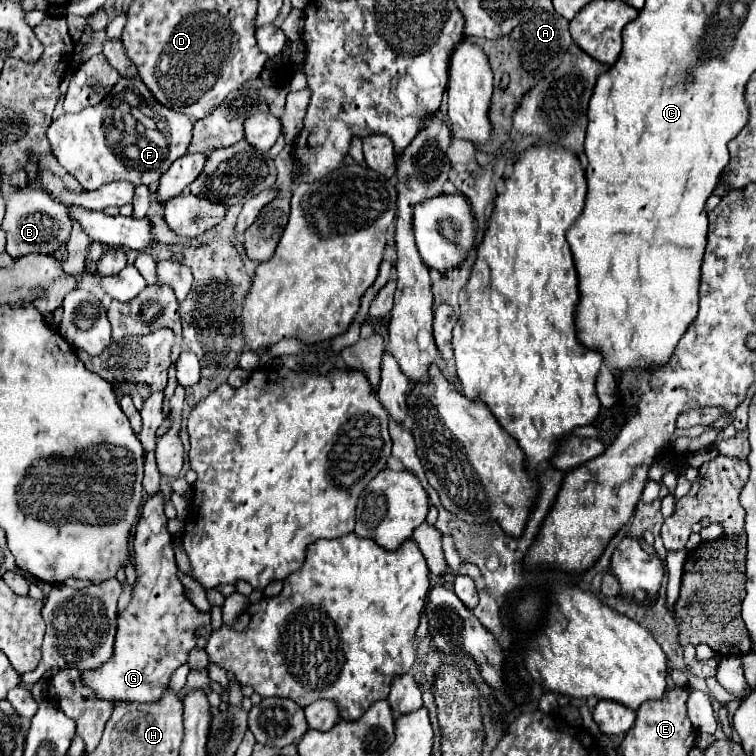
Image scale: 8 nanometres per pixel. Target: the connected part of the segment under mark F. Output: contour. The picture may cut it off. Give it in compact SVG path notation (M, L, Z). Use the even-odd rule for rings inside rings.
M120 77L114 89L100 101L80 113L64 113L48 127L48 139L58 163L74 175L84 189L98 189L112 181L130 181L134 185L156 183L168 167L186 153L192 139L192 121L184 113L160 105L146 85L134 77ZM134 93L138 117L122 117L122 105Z

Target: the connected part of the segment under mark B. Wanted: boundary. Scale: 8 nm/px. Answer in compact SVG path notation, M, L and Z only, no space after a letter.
M22 189L8 199L2 229L6 231L6 251L14 259L28 253L64 255L72 231L72 219L68 217L68 207L64 203L46 197L46 193L42 191Z

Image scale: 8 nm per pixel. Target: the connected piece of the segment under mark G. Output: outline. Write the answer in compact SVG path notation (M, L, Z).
M160 491L148 495L132 541L138 585L132 593L130 605L118 617L114 655L100 669L82 673L84 683L102 699L158 701L170 683L170 675L196 647L196 629L210 625L210 615L198 611L184 595L184 587L176 575L178 567L174 563L172 535L166 529L166 521L164 495Z

